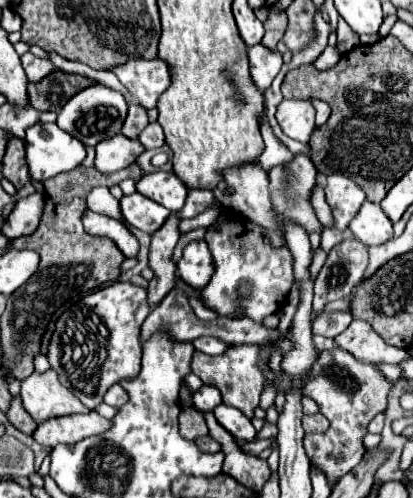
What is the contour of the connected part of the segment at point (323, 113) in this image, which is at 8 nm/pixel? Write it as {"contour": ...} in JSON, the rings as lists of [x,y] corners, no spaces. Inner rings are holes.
{"contour":[[[309,98],[309,102],[311,102],[311,104],[315,106],[315,110],[317,110],[317,126],[325,124],[327,118],[329,118],[329,114],[331,114],[329,104],[325,104],[323,100],[315,100],[315,98]]]}

